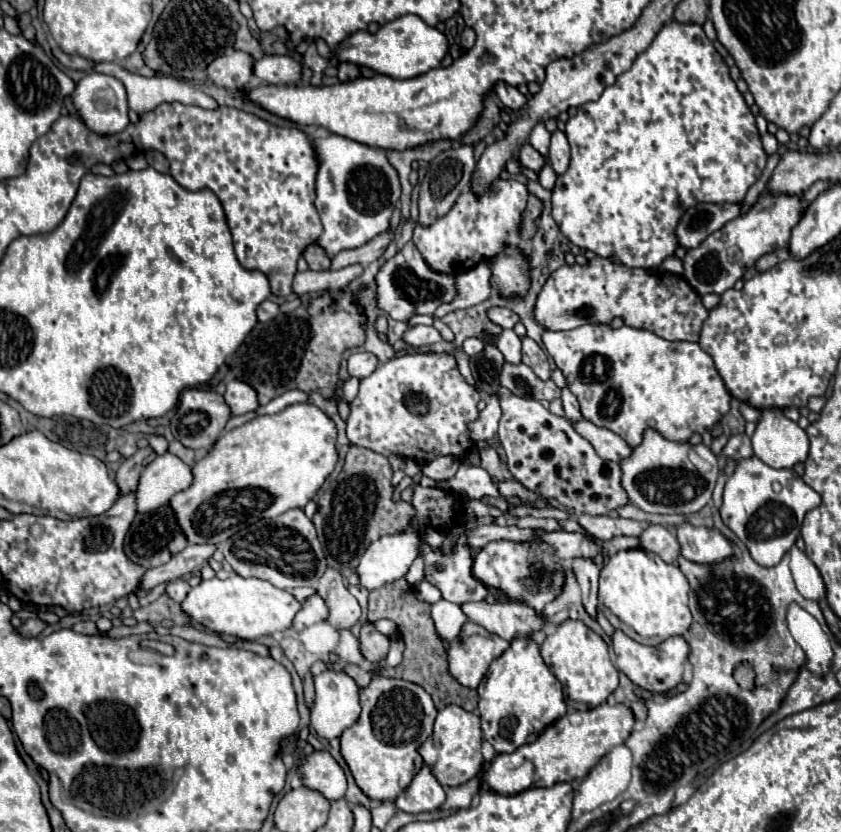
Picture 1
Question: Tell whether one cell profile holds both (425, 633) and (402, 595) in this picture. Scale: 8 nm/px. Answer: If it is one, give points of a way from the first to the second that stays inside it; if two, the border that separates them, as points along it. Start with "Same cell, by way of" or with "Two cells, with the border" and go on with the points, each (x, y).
Same cell, by way of (413, 617)

